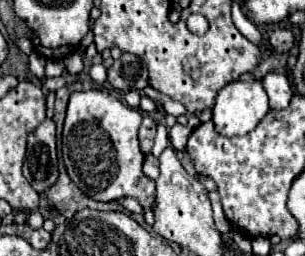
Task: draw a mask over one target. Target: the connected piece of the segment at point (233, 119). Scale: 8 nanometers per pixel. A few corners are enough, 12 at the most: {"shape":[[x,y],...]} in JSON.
{"shape":[[261,80],[231,82],[215,98],[223,136],[251,132],[269,112]]}

